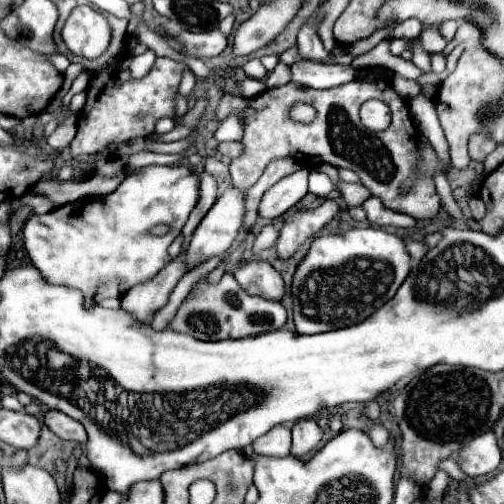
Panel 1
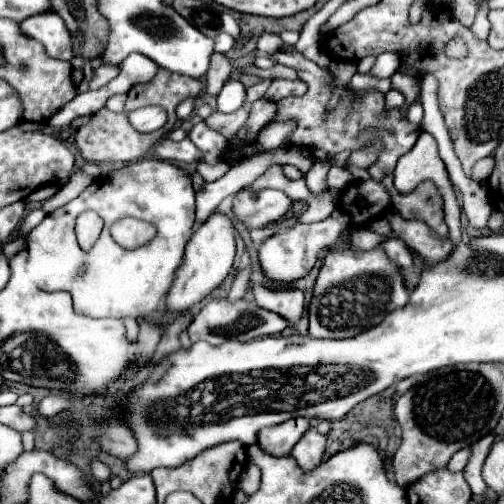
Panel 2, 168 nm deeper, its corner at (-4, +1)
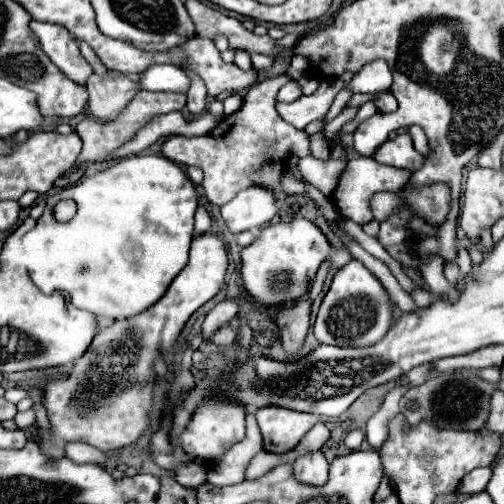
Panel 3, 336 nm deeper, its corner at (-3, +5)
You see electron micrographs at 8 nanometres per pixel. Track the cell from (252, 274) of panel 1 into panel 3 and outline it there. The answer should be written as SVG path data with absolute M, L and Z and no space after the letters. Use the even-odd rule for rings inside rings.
M301 300L291 308L277 310L275 322L281 326L281 344L283 350L291 356L295 356L305 342L309 330L309 312L311 312L309 300Z

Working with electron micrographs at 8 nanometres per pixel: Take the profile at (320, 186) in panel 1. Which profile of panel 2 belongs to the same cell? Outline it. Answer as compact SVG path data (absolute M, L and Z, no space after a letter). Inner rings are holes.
M332 166L328 176L326 176L326 184L328 188L336 188L336 190L344 190L350 182L352 182L352 174L346 170L346 168L340 168L340 166Z

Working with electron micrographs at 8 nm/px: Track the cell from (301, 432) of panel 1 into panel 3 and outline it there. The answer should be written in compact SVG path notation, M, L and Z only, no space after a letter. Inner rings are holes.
M317 450L309 456L301 456L295 464L293 464L293 474L295 480L301 484L309 484L309 486L321 486L327 482L329 476L329 462L325 460L323 452Z

